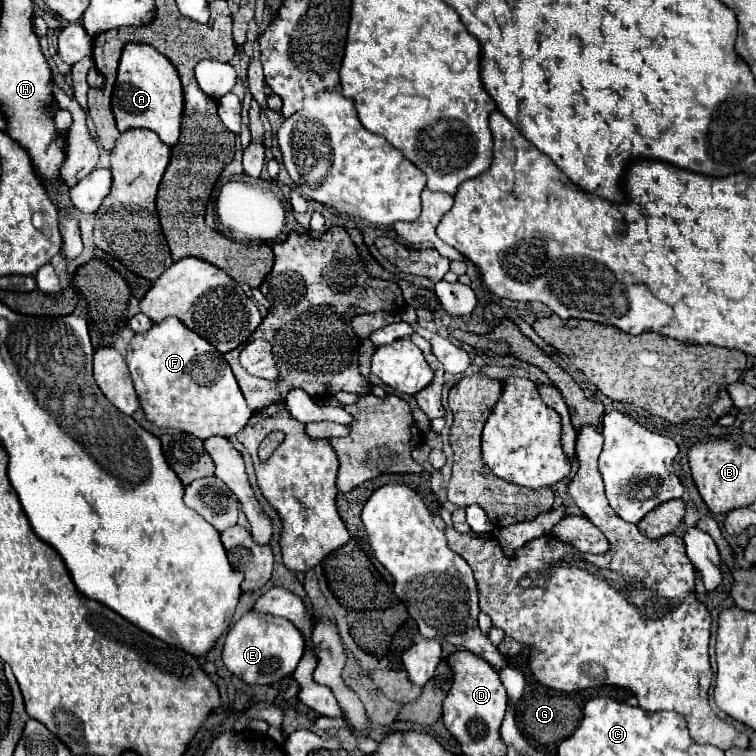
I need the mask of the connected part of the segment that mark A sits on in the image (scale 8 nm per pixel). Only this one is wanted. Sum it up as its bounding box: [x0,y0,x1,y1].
[111,43,183,147]

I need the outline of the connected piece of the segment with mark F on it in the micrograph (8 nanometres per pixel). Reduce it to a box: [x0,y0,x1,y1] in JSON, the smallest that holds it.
[125,317,251,439]

